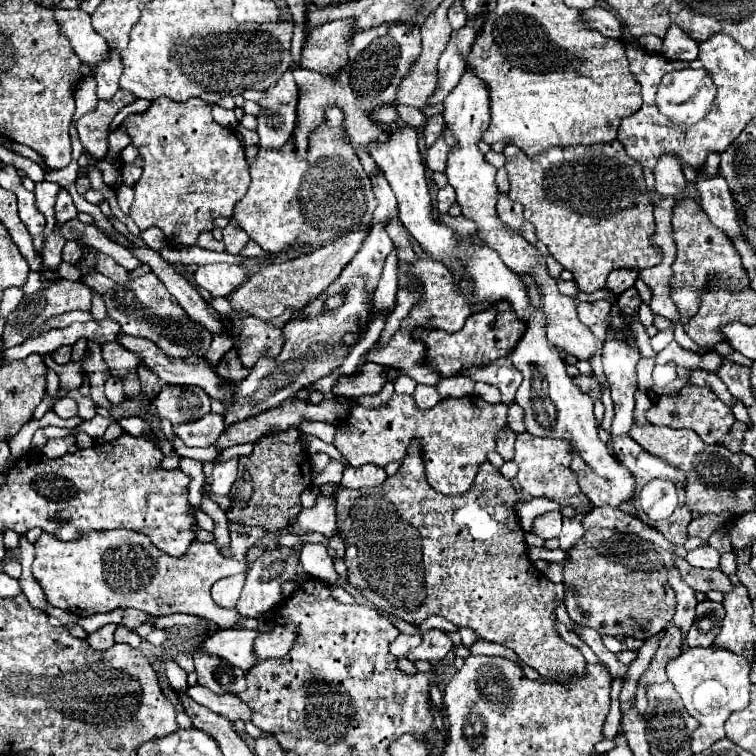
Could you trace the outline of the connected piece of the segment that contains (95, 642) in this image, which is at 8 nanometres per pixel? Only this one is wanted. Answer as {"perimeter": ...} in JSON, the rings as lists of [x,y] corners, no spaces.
{"perimeter":[[[106,624],[106,626],[102,626],[100,630],[96,630],[96,632],[88,634],[88,644],[97,651],[107,650],[115,643],[115,629],[116,626],[114,626],[114,624]]]}

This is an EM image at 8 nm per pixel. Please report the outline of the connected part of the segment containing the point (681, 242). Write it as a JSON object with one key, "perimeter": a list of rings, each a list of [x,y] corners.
{"perimeter":[[[684,198],[676,204],[674,214],[672,214],[672,226],[674,226],[676,248],[678,248],[678,258],[672,266],[674,278],[670,282],[672,284],[672,300],[676,302],[680,312],[680,322],[685,326],[688,318],[698,312],[700,298],[696,292],[702,290],[702,286],[708,280],[708,274],[718,276],[720,284],[730,284],[732,290],[748,286],[748,276],[746,276],[746,270],[742,268],[740,254],[728,240],[728,236],[722,230],[718,230],[716,226],[712,226],[712,222],[704,214],[704,210],[700,210],[700,206],[694,198]]]}

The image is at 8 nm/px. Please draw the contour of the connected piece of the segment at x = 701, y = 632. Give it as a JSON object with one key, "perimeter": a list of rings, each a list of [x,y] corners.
{"perimeter":[[[712,600],[698,602],[696,606],[696,620],[686,636],[686,646],[712,646],[714,638],[720,632],[724,620],[724,606]]]}

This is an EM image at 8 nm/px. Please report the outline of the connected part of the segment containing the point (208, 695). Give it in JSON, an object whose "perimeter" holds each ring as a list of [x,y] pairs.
{"perimeter":[[[194,686],[194,688],[188,688],[188,696],[194,698],[194,702],[210,708],[212,712],[228,718],[230,722],[236,722],[236,720],[252,720],[252,710],[248,710],[248,706],[238,698],[238,696],[232,696],[232,694],[214,694],[210,690],[204,690],[202,686]]]}

